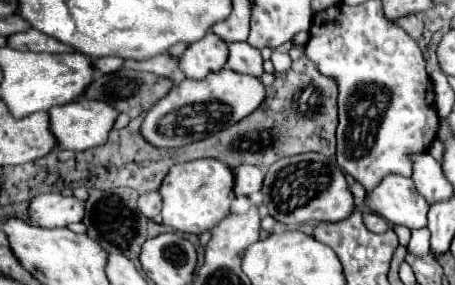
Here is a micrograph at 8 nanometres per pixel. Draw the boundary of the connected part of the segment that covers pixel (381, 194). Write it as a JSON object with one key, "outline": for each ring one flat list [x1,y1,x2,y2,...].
{"outline":[[387,175,367,193,367,205,393,225,419,229,427,225,427,201,417,193,413,181,403,175]]}

